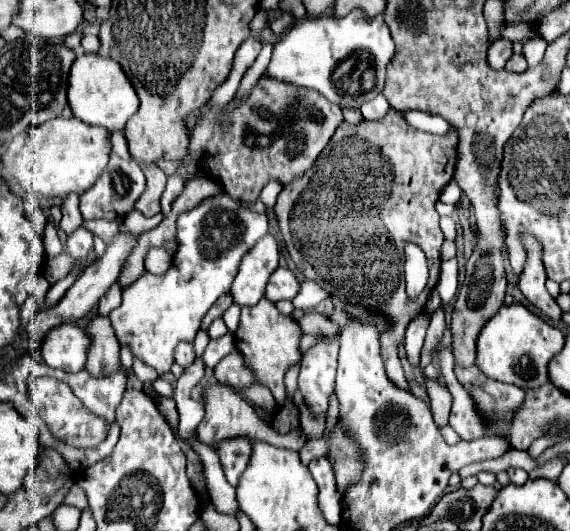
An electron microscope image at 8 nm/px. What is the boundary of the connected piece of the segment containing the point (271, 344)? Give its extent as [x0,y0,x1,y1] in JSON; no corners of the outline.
[234,299,302,405]

